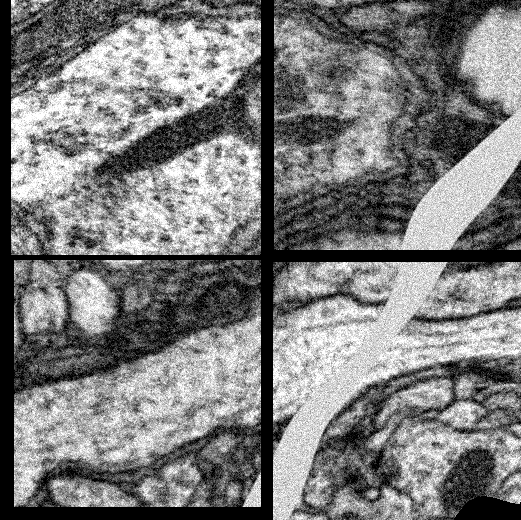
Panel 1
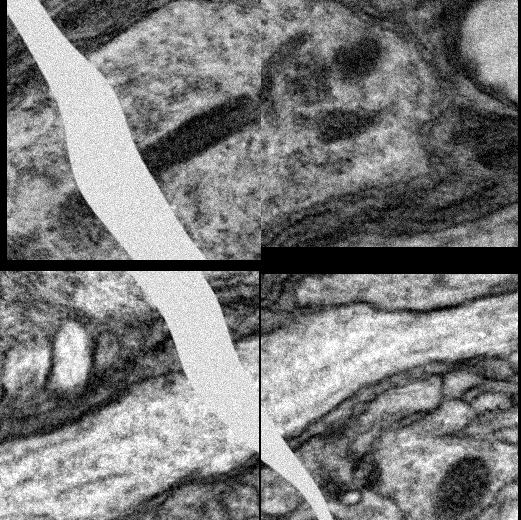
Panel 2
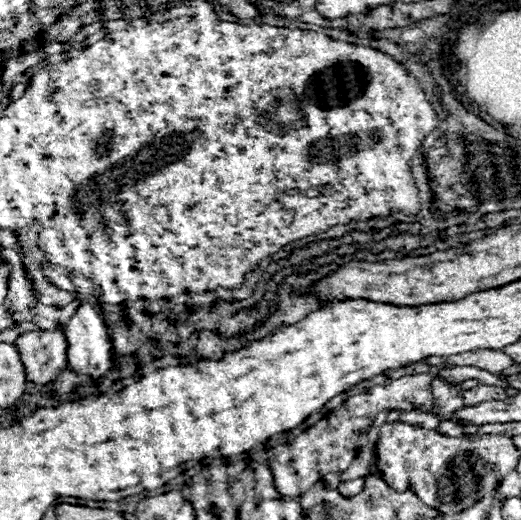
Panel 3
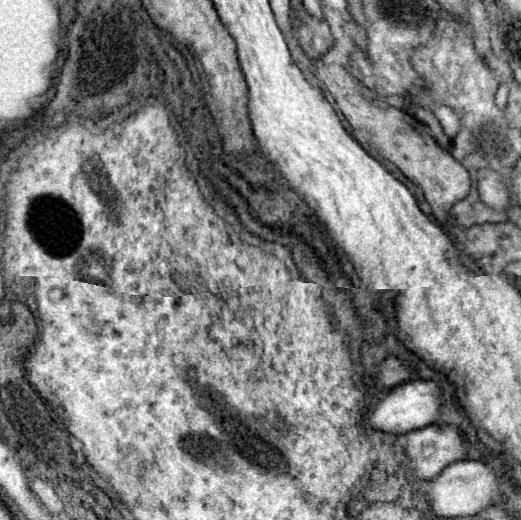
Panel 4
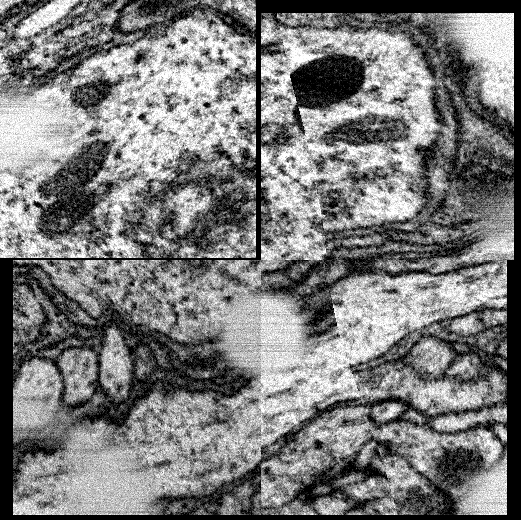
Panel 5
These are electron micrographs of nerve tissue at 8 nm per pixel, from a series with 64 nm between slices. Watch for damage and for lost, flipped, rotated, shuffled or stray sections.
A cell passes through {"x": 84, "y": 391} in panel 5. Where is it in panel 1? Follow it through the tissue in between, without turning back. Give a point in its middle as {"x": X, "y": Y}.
{"x": 44, "y": 307}

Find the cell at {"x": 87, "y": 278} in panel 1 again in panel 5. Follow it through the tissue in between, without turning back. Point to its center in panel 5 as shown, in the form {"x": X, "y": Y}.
{"x": 116, "y": 372}

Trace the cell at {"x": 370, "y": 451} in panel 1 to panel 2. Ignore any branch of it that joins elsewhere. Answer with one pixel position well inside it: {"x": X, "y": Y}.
{"x": 365, "y": 442}

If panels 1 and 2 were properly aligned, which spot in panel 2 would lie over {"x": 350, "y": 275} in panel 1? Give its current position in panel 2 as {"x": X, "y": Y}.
{"x": 365, "y": 286}

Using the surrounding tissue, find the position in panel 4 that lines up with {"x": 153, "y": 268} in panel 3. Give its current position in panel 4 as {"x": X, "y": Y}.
{"x": 308, "y": 370}

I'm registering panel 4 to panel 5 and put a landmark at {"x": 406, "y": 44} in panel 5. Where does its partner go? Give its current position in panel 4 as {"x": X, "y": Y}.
{"x": 7, "y": 166}

